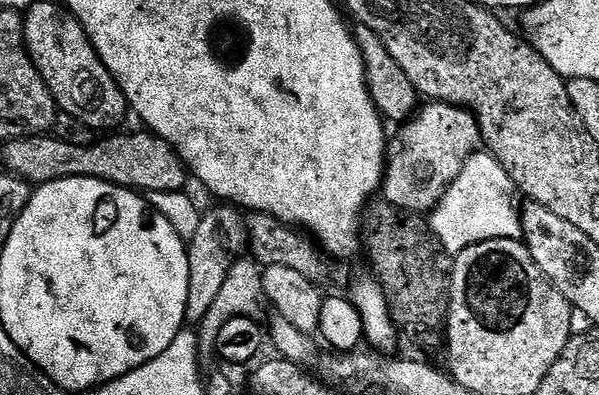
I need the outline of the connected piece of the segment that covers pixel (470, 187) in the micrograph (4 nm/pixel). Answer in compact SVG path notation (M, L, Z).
M479 151L466 160L460 175L448 187L440 203L429 218L434 234L440 239L447 253L457 255L476 243L488 239L519 240L522 236L522 219L519 206L514 206L516 190L510 181L508 171L489 151Z

